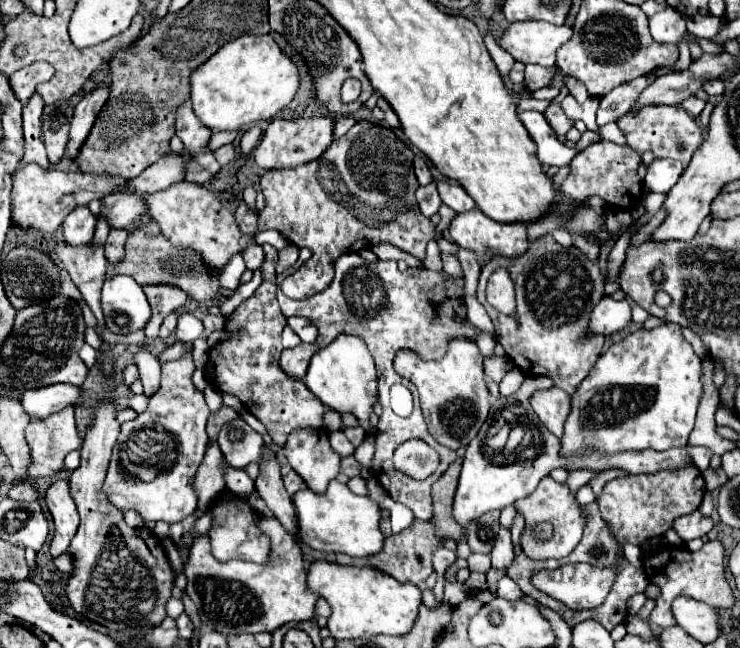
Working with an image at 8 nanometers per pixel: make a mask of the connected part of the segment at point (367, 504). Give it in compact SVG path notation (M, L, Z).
M330 481L326 493L314 493L312 489L298 491L292 497L298 519L298 539L312 549L346 553L350 557L368 557L382 549L384 535L380 531L380 507L368 497L354 495L344 483Z

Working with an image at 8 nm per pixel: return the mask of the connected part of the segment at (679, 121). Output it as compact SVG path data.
M646 105L636 113L628 113L620 117L618 127L626 135L628 147L632 147L636 153L644 155L650 151L656 159L678 159L682 165L690 163L692 153L702 145L702 129L696 125L696 121L690 117L690 113L684 113L680 105L666 107L666 105Z

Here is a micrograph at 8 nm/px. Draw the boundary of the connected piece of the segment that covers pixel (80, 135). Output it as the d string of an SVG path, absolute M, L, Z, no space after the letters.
M100 83L90 93L86 93L82 97L82 101L76 105L74 119L70 123L70 141L68 141L64 157L68 157L68 159L76 157L78 149L82 147L84 139L88 137L88 133L96 121L96 115L100 113L102 105L106 103L106 97L110 97L110 85Z

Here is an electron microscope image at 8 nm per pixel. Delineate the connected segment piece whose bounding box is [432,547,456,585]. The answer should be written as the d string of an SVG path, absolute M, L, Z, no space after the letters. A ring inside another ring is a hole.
M440 547L436 553L434 553L434 571L436 571L436 585L444 585L444 571L456 561L456 553L450 551L450 549L444 549Z

